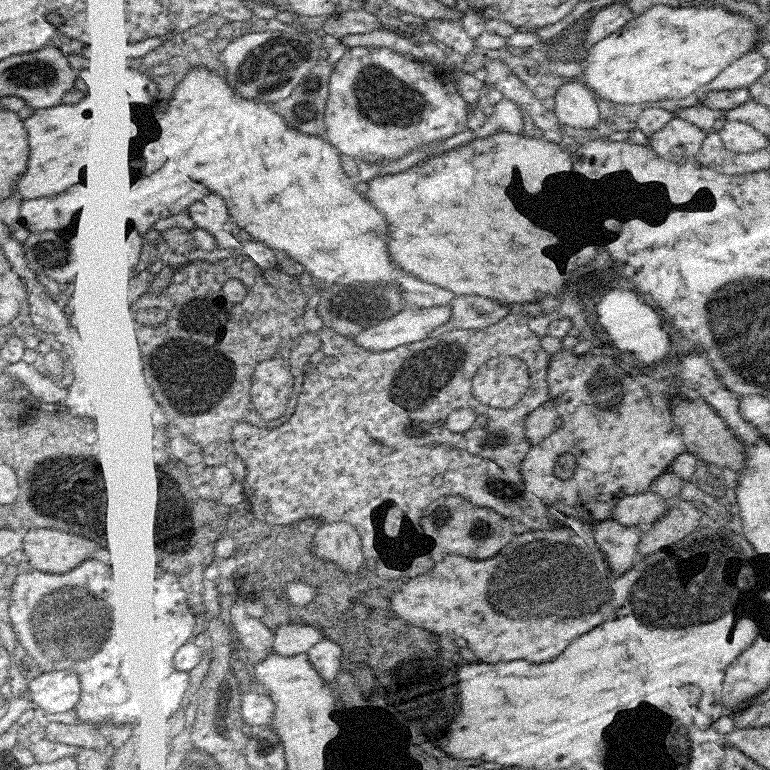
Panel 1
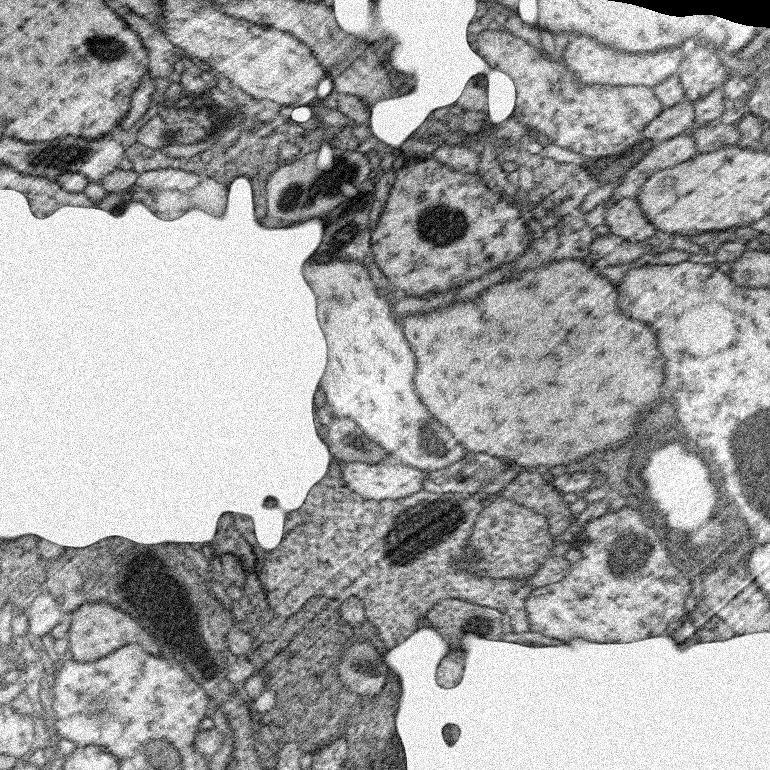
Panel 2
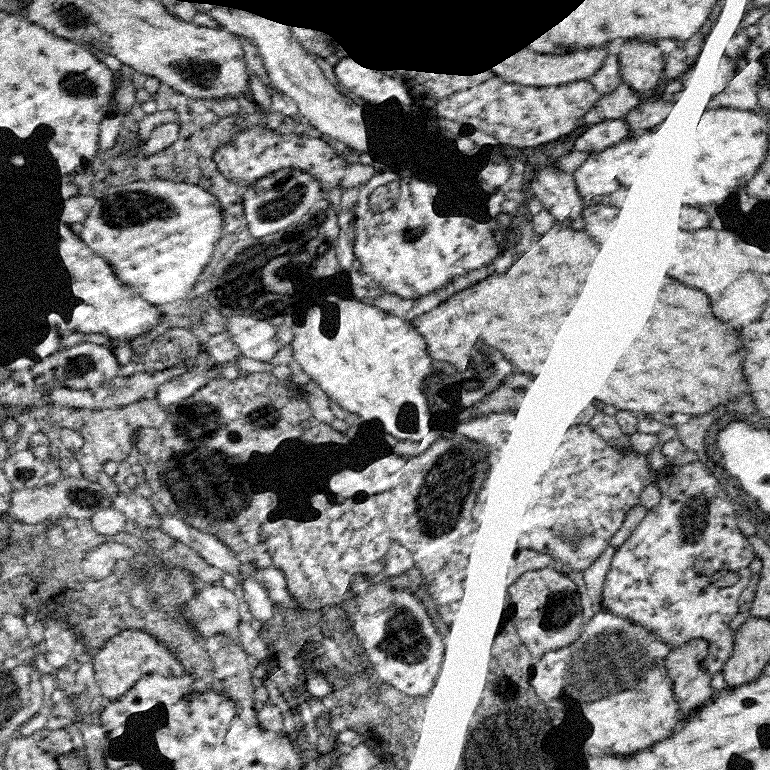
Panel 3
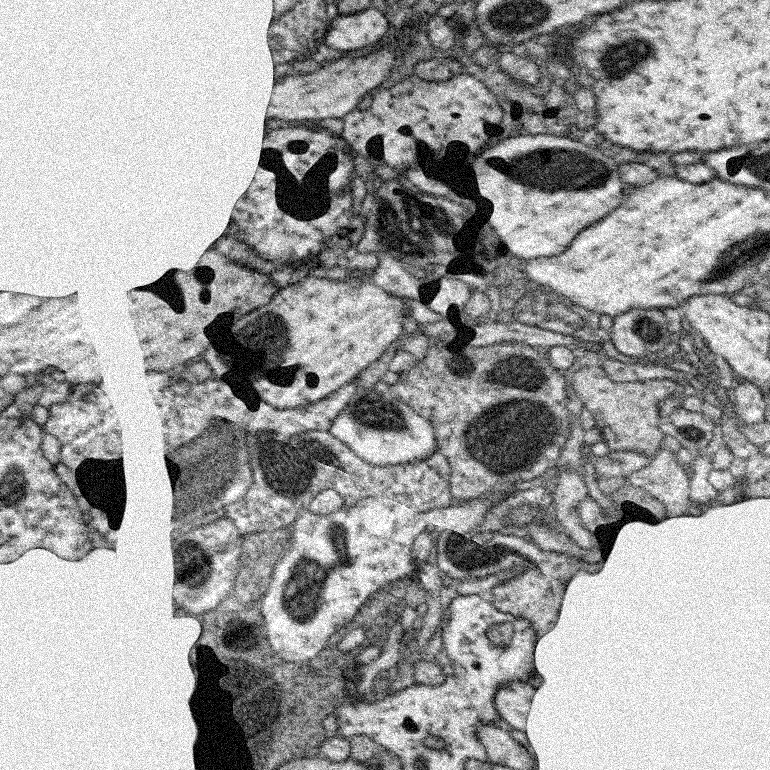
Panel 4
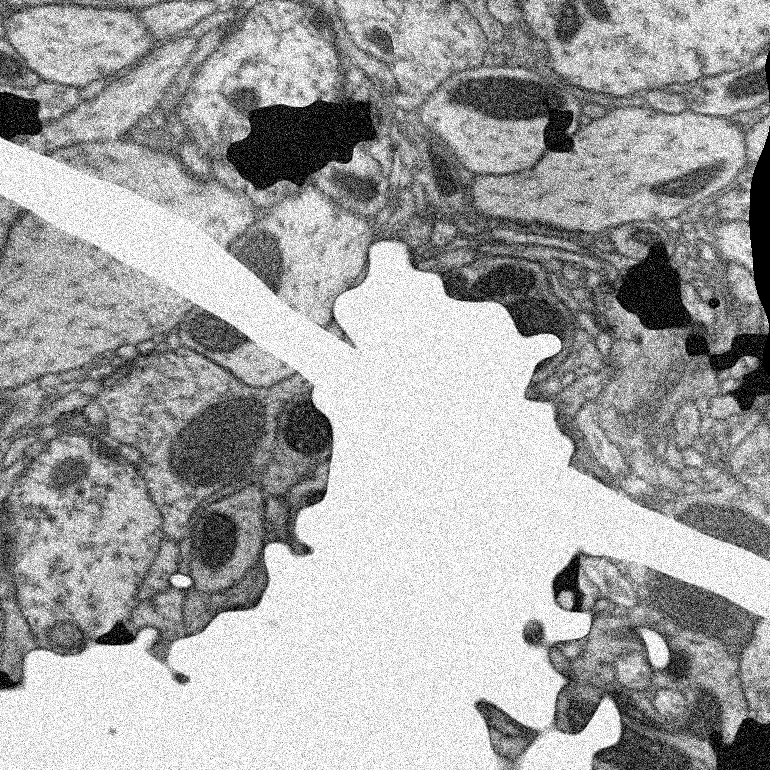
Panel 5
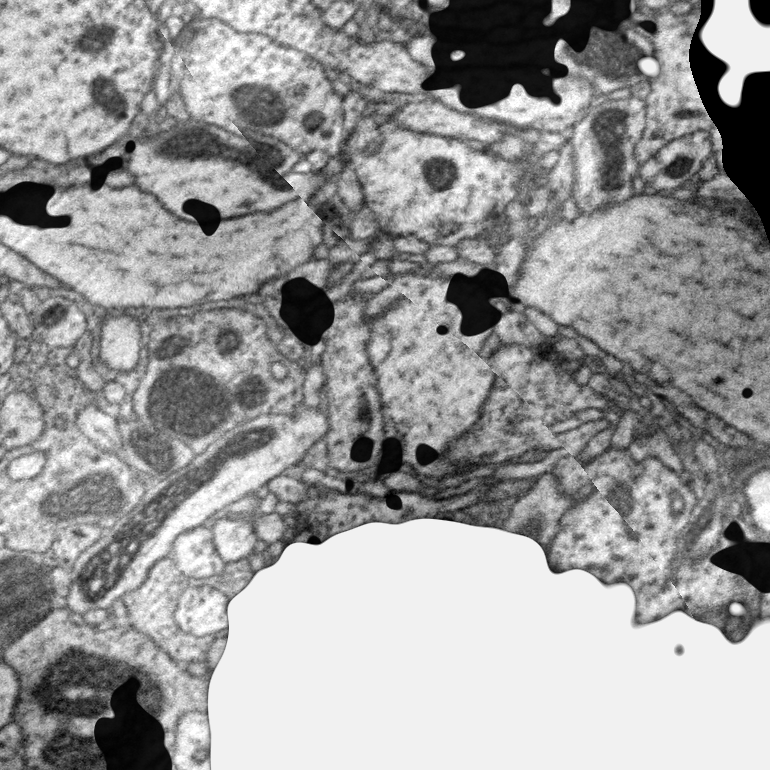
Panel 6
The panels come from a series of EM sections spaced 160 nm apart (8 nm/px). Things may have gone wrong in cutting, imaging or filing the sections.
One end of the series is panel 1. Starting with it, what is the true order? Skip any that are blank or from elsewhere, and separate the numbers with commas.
1, 2, 3, 4, 5, 6

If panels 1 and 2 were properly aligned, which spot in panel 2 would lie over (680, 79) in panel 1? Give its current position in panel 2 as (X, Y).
(750, 208)

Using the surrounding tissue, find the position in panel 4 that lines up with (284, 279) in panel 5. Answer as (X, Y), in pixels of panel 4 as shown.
(281, 352)

